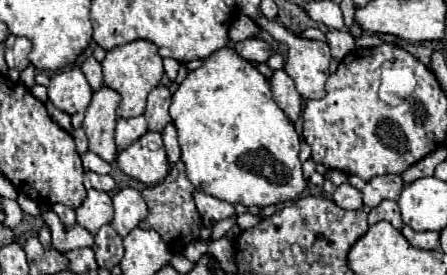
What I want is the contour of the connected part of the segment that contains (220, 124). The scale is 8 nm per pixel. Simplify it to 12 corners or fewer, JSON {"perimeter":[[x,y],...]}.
{"perimeter":[[233,48],[169,112],[199,192],[265,208],[307,186],[269,80]]}

